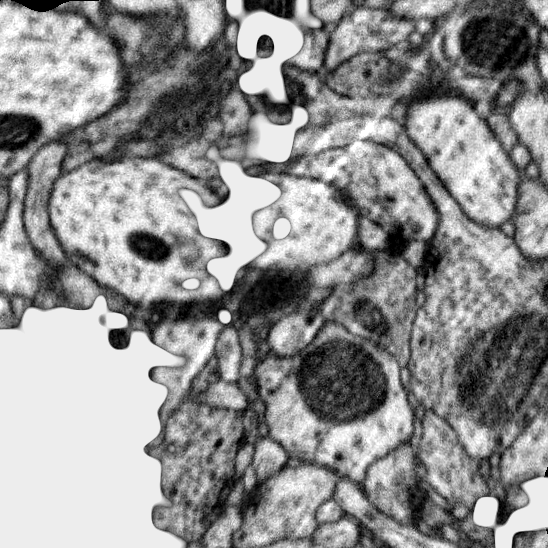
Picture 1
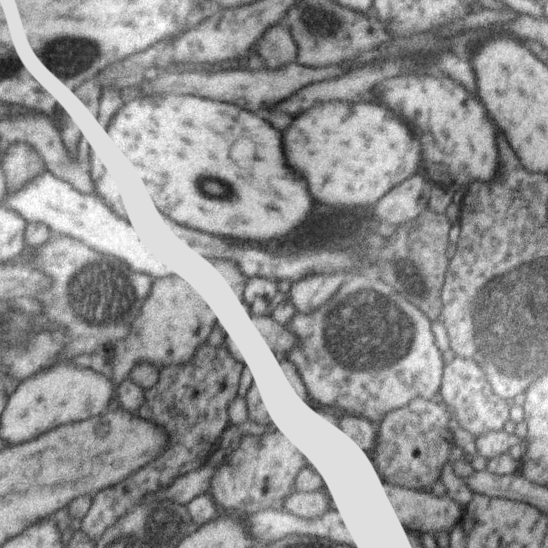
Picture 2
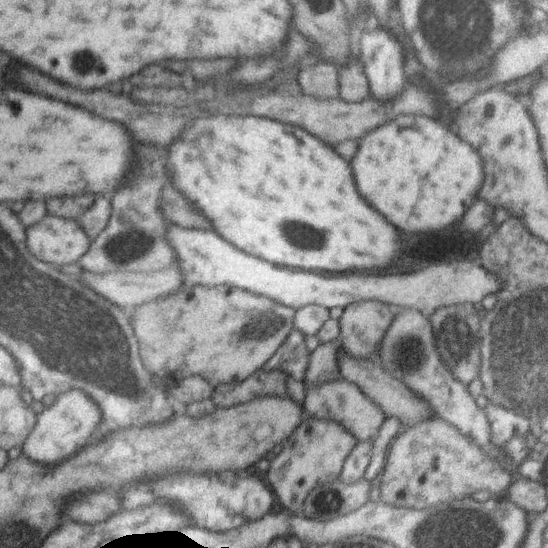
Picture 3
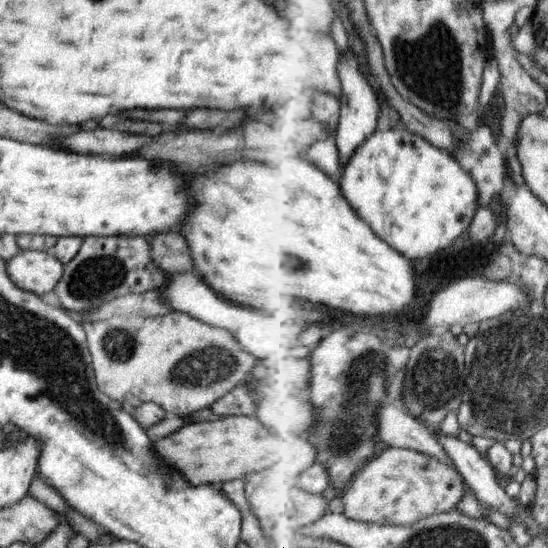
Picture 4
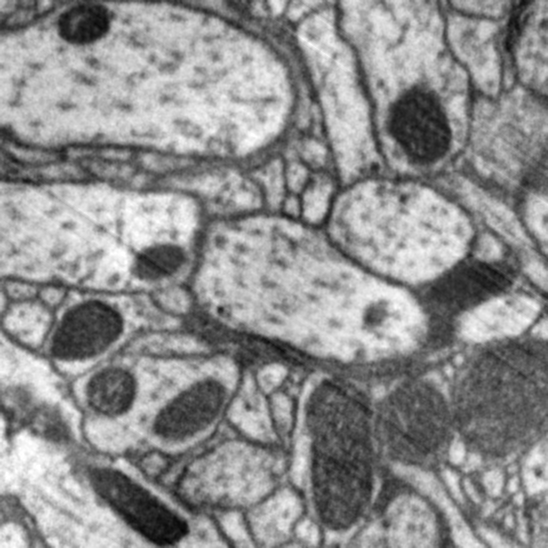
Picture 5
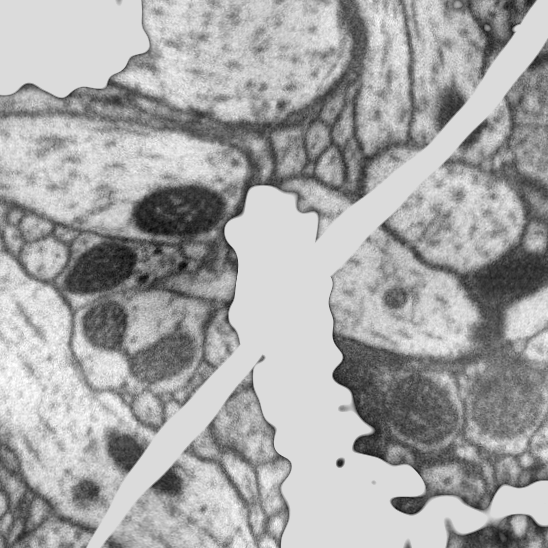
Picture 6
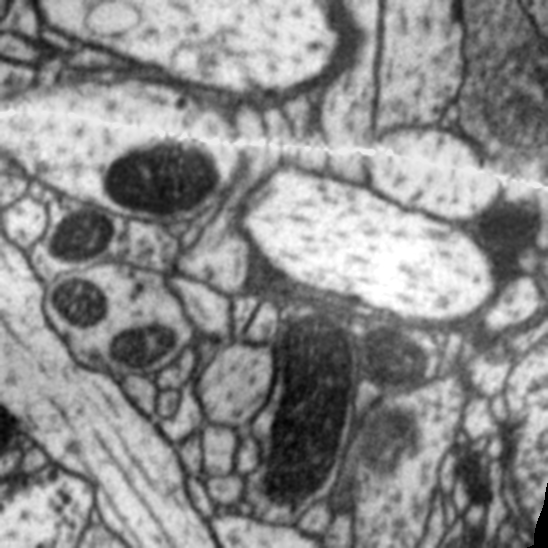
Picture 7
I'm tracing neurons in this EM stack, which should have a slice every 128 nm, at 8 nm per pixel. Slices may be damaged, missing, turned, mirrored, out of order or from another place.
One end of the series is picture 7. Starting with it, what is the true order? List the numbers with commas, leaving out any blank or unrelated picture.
7, 6, 5, 4, 3, 2, 1

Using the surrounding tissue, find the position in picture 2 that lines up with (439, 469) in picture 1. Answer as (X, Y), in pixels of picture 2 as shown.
(461, 404)

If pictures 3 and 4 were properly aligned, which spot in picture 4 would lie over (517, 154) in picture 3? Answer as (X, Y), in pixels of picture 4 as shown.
(494, 172)

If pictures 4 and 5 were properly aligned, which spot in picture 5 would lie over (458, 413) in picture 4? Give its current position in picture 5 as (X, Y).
(445, 443)

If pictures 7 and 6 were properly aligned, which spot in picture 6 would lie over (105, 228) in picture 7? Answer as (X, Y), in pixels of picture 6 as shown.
(133, 257)

